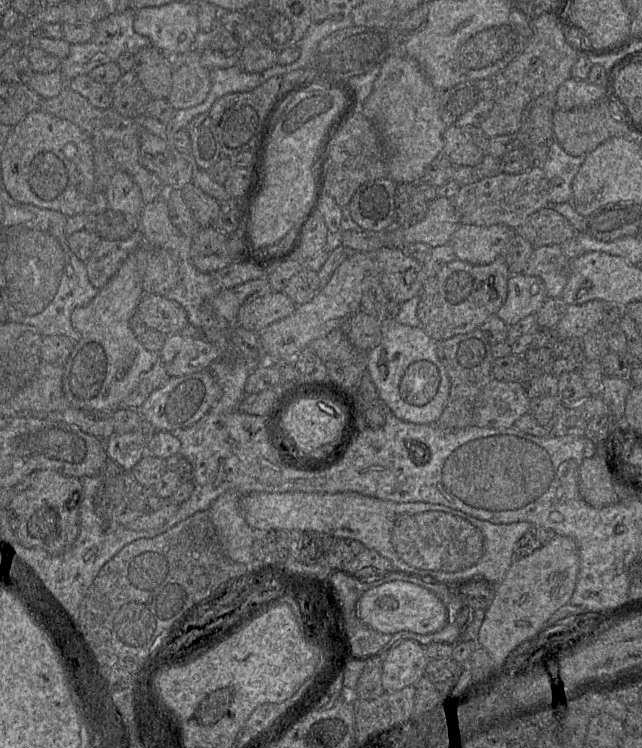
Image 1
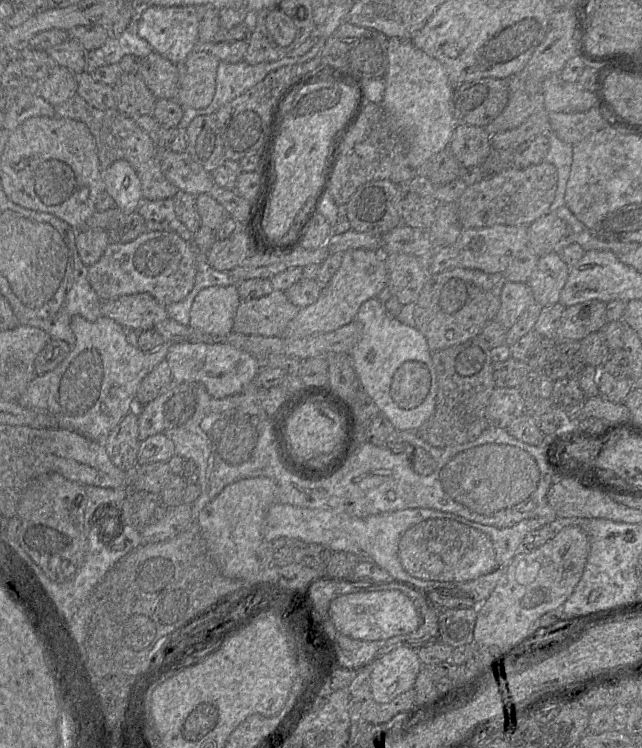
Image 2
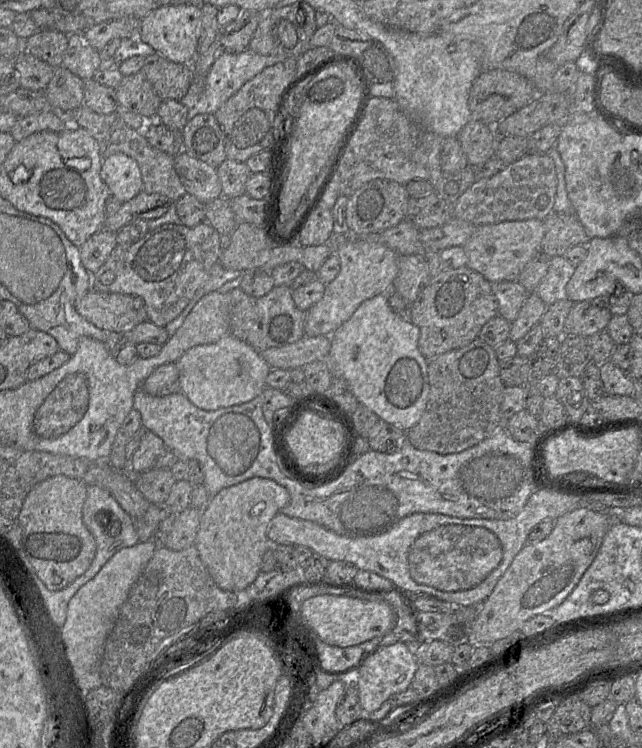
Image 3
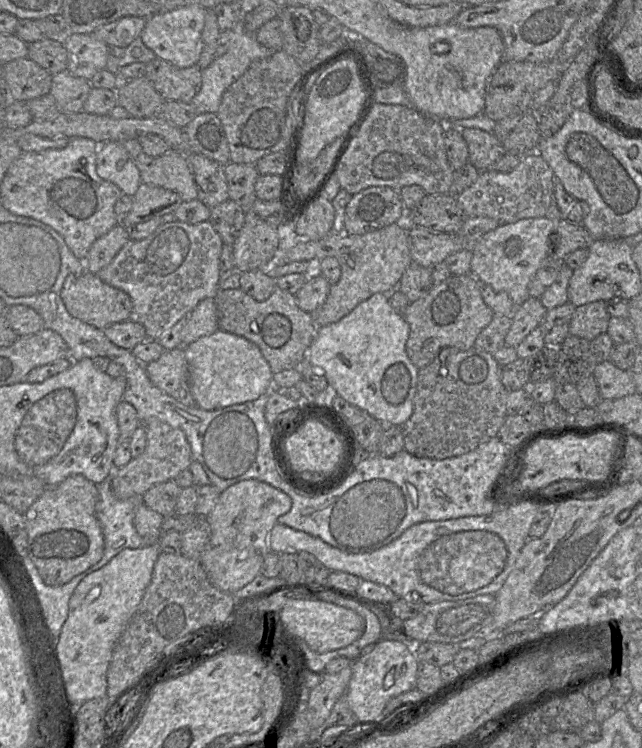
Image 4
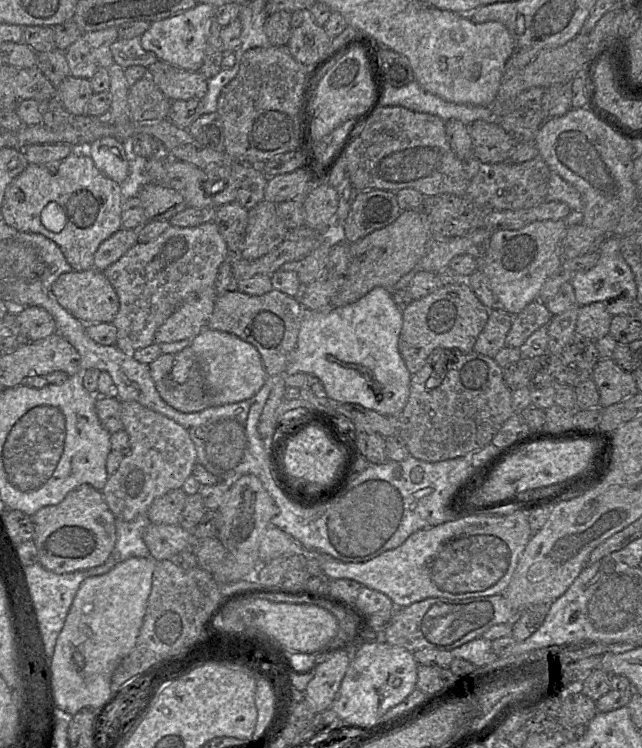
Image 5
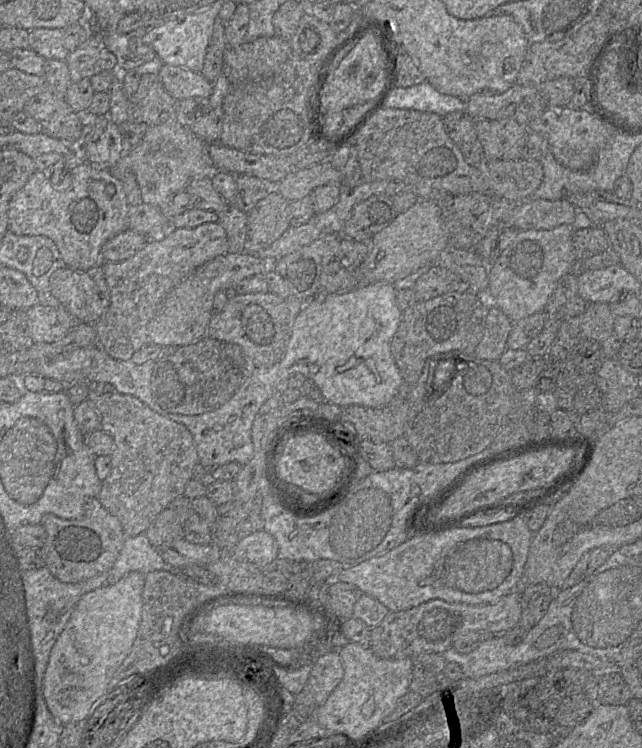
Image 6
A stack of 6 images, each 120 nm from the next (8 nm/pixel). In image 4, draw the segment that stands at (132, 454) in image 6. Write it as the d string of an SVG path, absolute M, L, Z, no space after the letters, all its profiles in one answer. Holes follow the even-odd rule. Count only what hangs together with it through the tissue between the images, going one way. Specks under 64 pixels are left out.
M149 418L141 426L144 427L147 436L145 450L112 474L111 489L119 500L141 498L152 486L174 479L181 471L188 468L192 461L190 445L181 430L171 427L158 418Z

